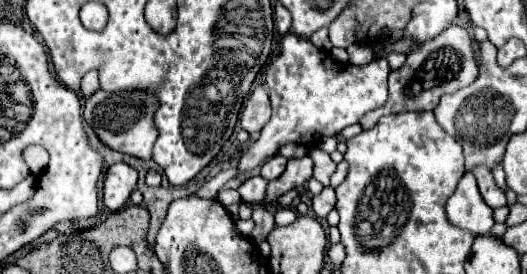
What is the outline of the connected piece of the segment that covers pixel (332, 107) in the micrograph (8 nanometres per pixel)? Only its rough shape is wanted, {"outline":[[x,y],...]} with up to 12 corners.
{"outline":[[286,34],[266,70],[272,118],[242,154],[338,136],[386,104],[388,60],[338,64]]}

